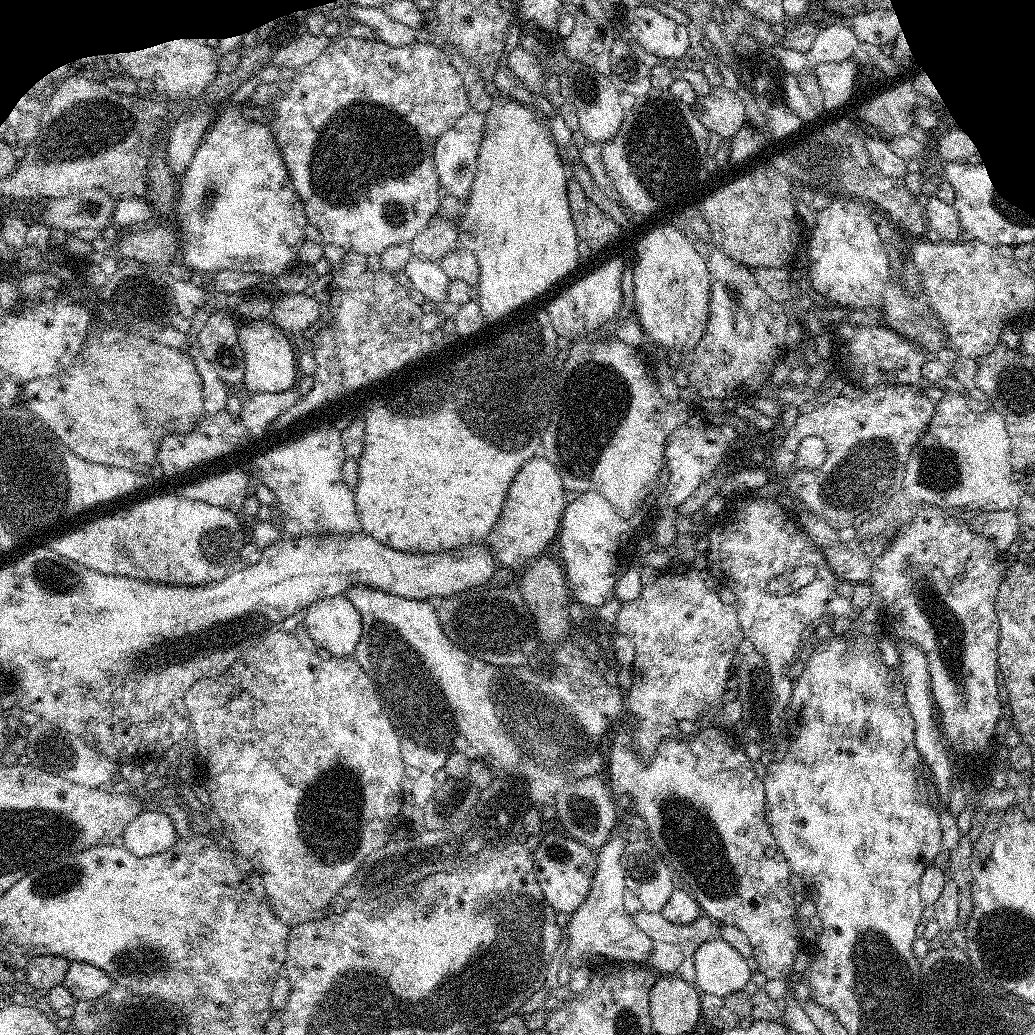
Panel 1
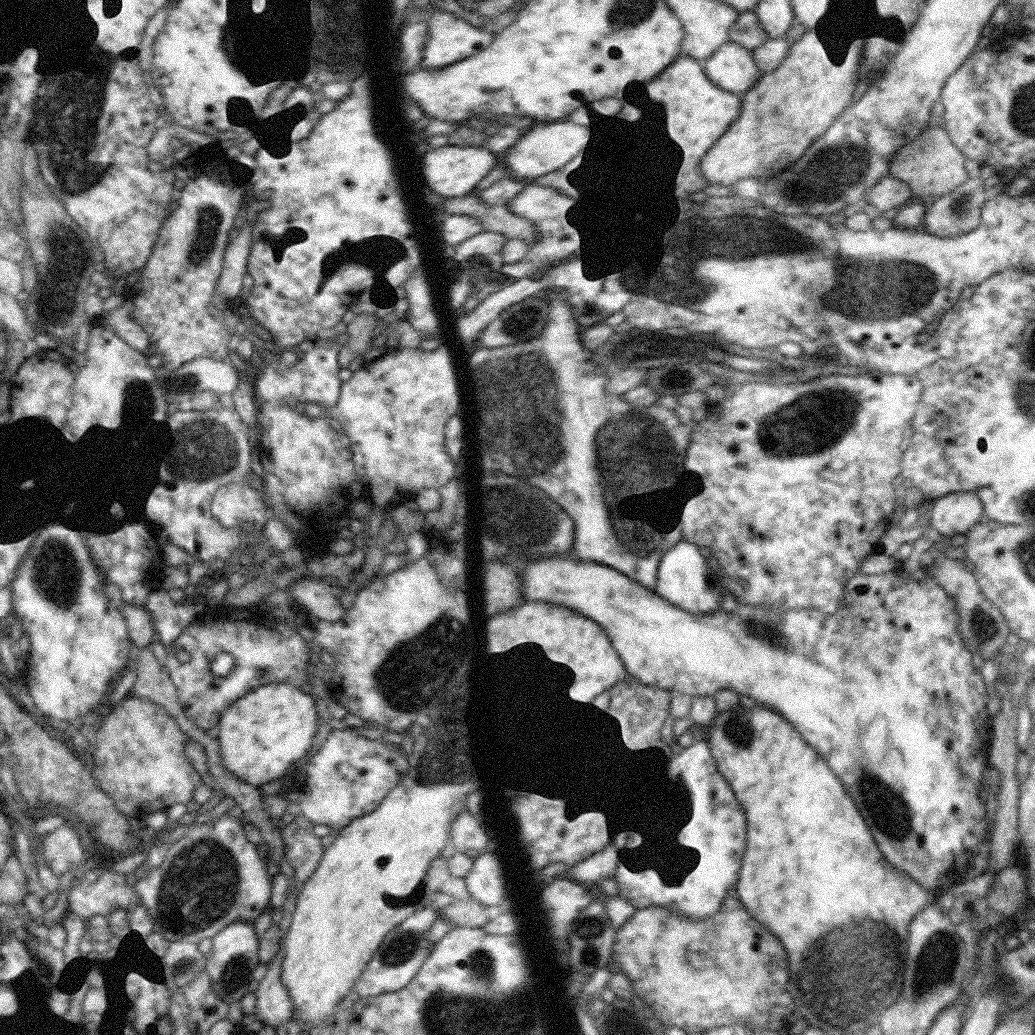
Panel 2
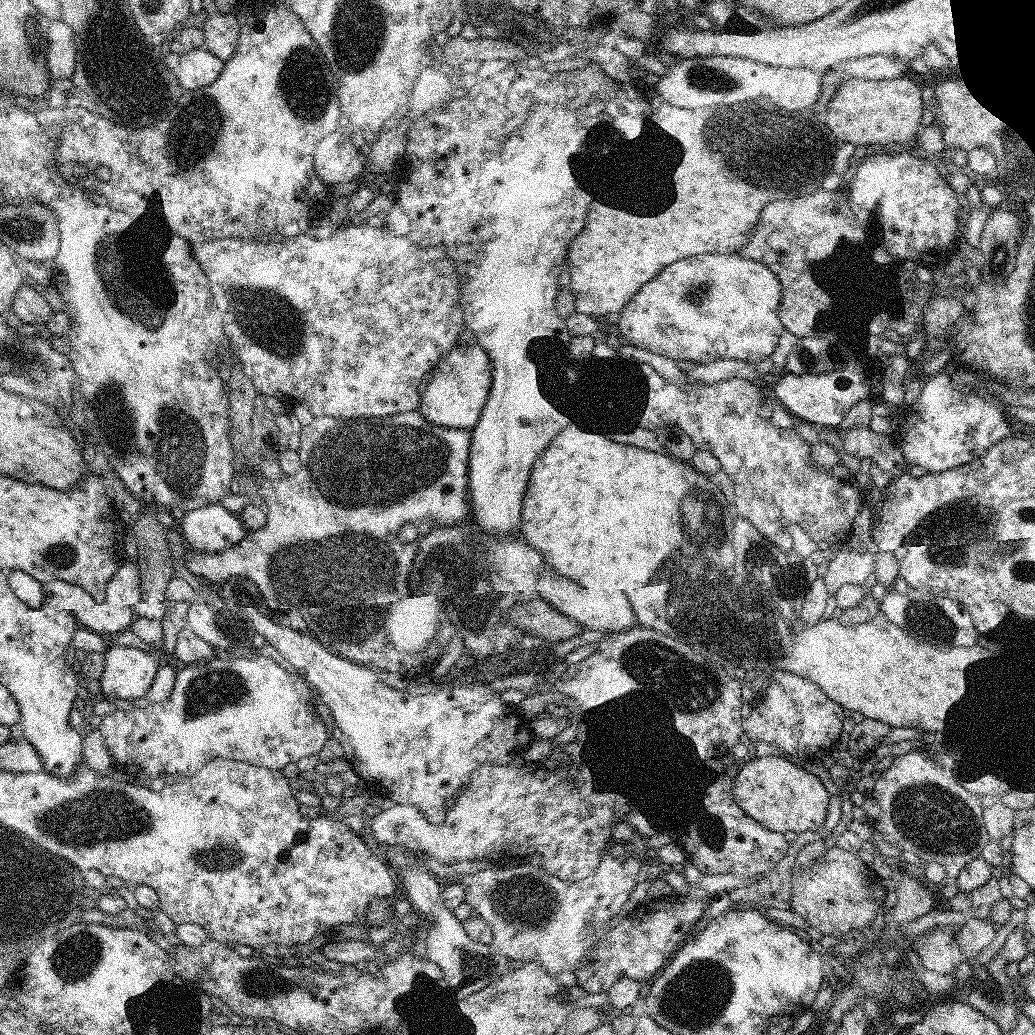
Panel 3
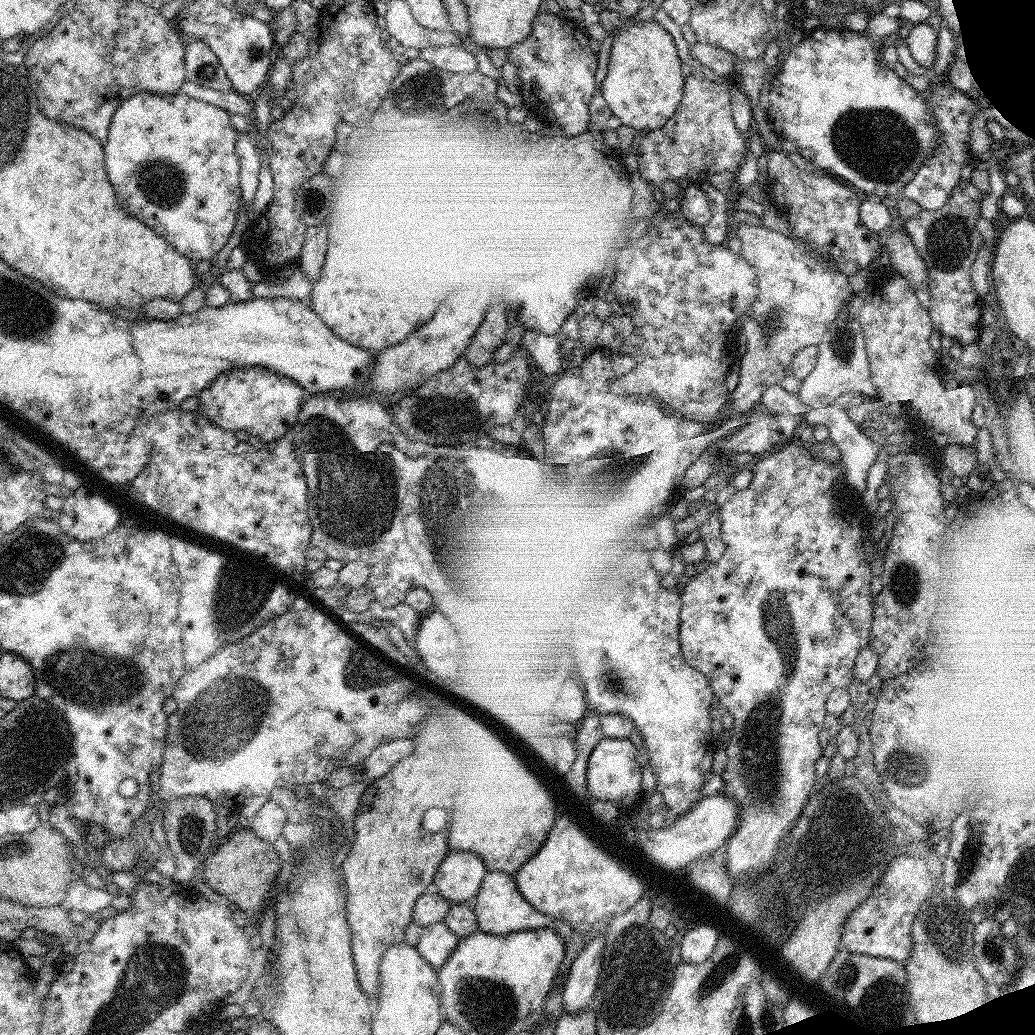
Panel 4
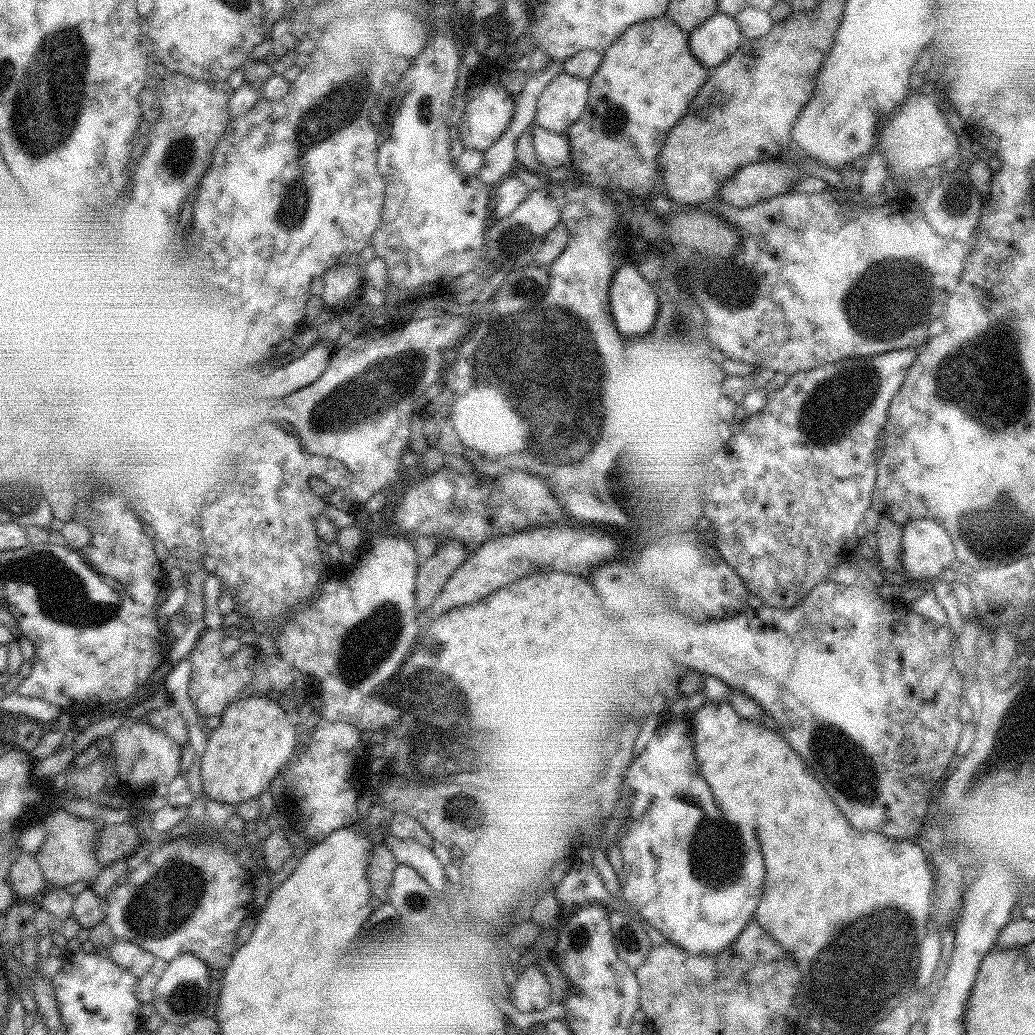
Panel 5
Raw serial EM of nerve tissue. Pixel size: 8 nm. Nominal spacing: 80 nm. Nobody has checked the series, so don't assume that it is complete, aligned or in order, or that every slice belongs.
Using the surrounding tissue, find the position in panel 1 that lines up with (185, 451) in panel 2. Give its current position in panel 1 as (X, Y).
(870, 467)

